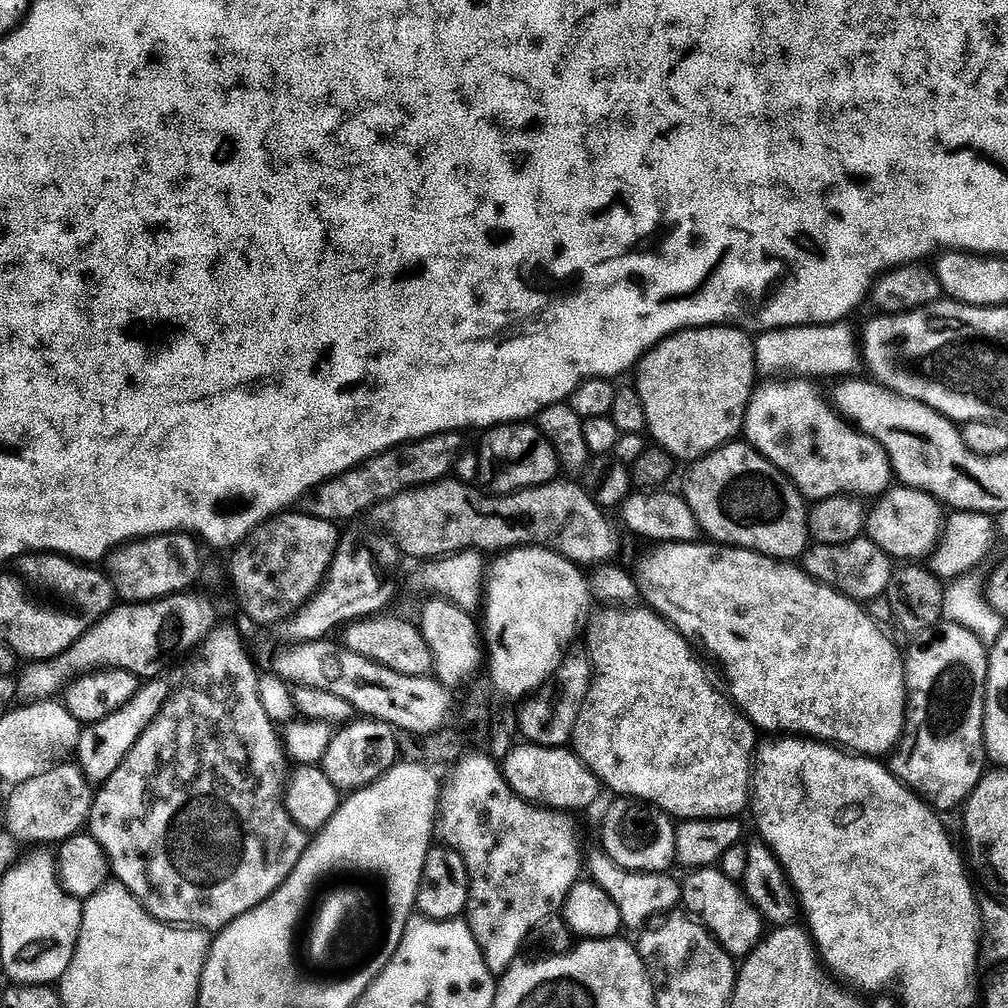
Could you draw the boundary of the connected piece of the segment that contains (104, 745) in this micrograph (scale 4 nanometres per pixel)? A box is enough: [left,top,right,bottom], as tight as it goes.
[76,680,166,786]

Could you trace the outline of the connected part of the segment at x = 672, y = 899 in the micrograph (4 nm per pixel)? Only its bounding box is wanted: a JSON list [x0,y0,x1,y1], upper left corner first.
[586,850,682,933]

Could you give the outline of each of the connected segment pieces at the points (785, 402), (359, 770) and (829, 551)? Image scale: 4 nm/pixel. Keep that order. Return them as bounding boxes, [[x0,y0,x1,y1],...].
[[744,379,894,501],[322,718,398,794],[802,538,894,602]]

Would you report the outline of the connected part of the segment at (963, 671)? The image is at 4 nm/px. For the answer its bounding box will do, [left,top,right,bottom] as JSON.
[894,622,989,814]

